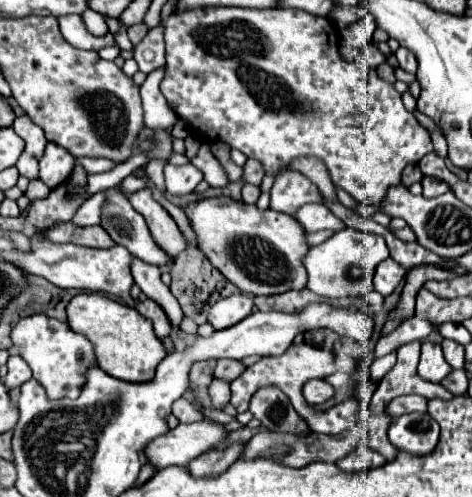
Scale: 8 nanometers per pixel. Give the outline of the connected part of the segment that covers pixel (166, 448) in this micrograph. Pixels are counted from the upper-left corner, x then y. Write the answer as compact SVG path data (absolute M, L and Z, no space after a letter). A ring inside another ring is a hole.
M206 417L202 423L178 425L166 435L154 439L154 443L146 447L146 459L156 471L170 465L186 467L192 459L206 453L210 447L216 447L224 437L224 425L218 425Z

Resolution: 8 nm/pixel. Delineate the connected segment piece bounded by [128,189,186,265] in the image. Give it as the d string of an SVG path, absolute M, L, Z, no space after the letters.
M150 189L136 191L128 197L132 207L146 219L146 225L152 233L152 239L162 245L162 251L170 257L170 265L174 263L176 255L186 247L186 241L176 225L176 221L168 215L168 211L154 201Z

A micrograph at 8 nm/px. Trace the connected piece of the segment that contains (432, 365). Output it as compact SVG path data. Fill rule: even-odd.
M424 341L424 343L422 343L420 363L418 363L418 375L420 375L424 381L440 383L450 371L452 371L452 367L446 363L440 345L434 345L434 343L430 343L430 341Z

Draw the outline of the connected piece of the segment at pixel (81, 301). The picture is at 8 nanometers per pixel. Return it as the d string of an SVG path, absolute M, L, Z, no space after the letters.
M80 293L70 301L66 313L68 325L94 343L98 367L110 377L130 383L150 381L154 377L156 365L166 357L166 349L154 335L152 323L132 307L116 303L100 293Z

